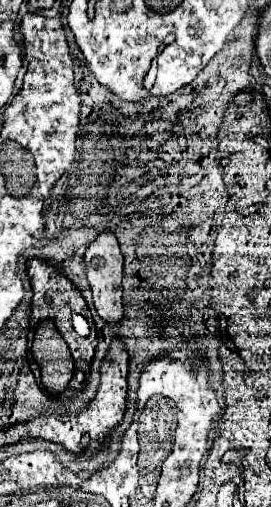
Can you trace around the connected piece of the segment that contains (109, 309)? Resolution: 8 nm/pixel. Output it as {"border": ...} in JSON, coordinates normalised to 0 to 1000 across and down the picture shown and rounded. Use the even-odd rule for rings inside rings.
{"border":[[[376,458],[317,493],[310,501],[317,533],[325,533],[325,560],[347,580],[347,607],[384,635],[443,635],[458,627],[458,600],[450,600],[450,497],[435,473],[413,458]]]}

